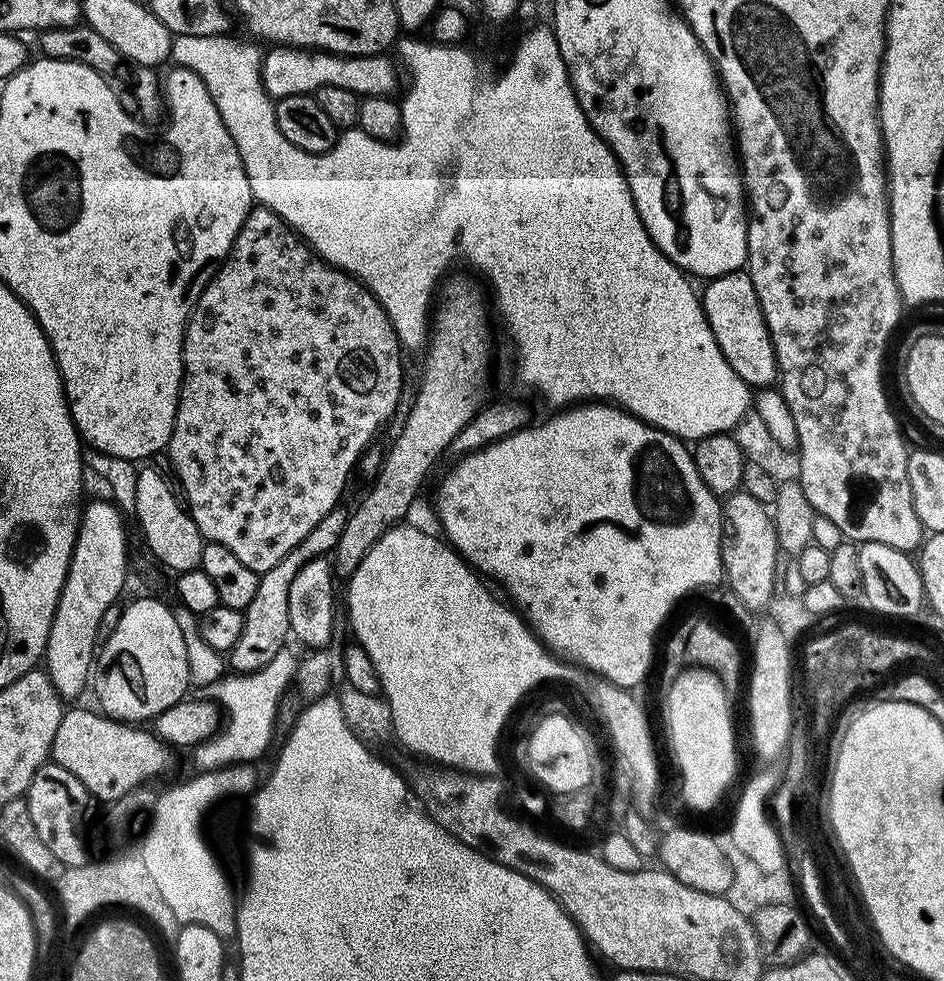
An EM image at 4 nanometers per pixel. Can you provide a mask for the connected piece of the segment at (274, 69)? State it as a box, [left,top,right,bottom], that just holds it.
[260,46,396,101]

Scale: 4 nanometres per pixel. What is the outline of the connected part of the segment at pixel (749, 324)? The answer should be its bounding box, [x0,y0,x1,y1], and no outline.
[702,271,777,390]

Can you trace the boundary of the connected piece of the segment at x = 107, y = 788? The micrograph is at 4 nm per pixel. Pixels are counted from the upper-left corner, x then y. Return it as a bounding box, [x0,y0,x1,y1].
[51,707,173,802]

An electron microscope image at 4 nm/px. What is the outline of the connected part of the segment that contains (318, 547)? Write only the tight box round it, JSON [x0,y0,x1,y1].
[230,507,348,673]

